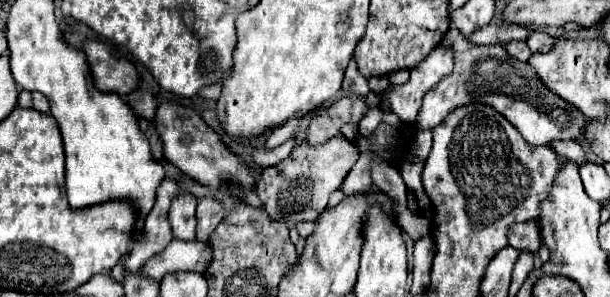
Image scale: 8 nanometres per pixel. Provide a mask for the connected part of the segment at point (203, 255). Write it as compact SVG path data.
M172 240L172 244L158 256L154 256L146 266L144 274L162 280L164 274L168 272L178 272L178 270L190 270L190 272L204 272L208 264L212 262L212 248L202 242L184 242L184 240Z

